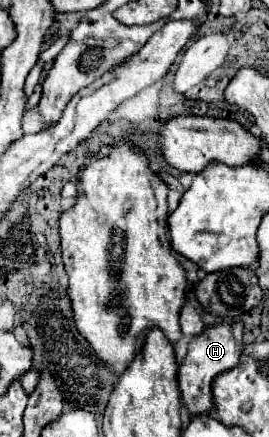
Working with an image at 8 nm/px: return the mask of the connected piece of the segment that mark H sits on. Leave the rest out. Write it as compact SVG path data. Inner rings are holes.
M232 321L232 323L222 323L216 327L210 327L202 331L202 335L192 337L188 345L188 355L184 363L178 367L178 387L182 393L182 403L188 409L188 415L210 415L214 401L212 401L212 381L230 369L238 365L238 359L242 355L244 343L242 343L242 323Z

